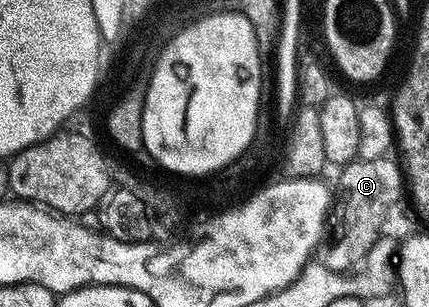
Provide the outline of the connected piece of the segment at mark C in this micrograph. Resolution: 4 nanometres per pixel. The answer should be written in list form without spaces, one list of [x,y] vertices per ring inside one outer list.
[[[390,156],[380,160],[358,158],[341,167],[339,174],[342,175],[338,178],[338,190],[336,186],[336,197],[332,202],[332,221],[328,226],[330,247],[328,242],[321,251],[320,260],[332,272],[344,274],[353,271],[353,266],[361,267],[377,247],[374,245],[379,244],[379,221],[398,191],[404,187],[404,175],[401,165]]]

